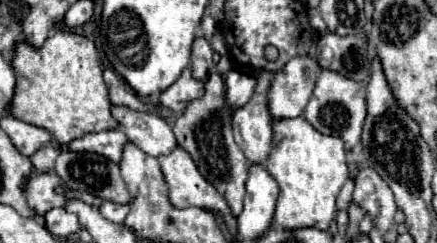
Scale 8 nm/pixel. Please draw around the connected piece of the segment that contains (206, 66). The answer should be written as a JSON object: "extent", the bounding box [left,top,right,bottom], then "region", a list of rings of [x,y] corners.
{"extent":[190,35,212,79],"region":[[[200,35],[196,37],[194,45],[192,45],[192,59],[190,59],[190,69],[194,71],[196,79],[206,77],[206,73],[212,69],[212,49],[208,45],[208,41]]]}

